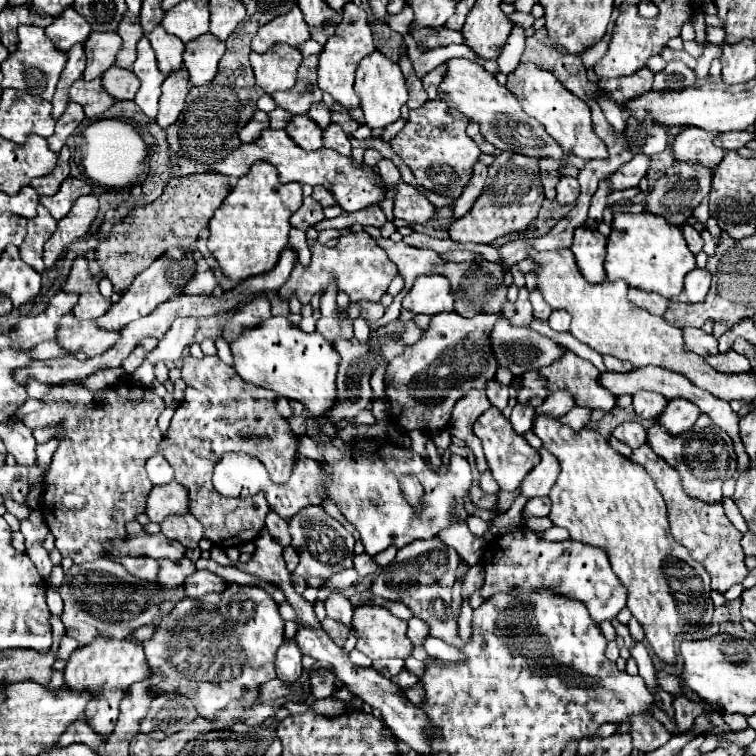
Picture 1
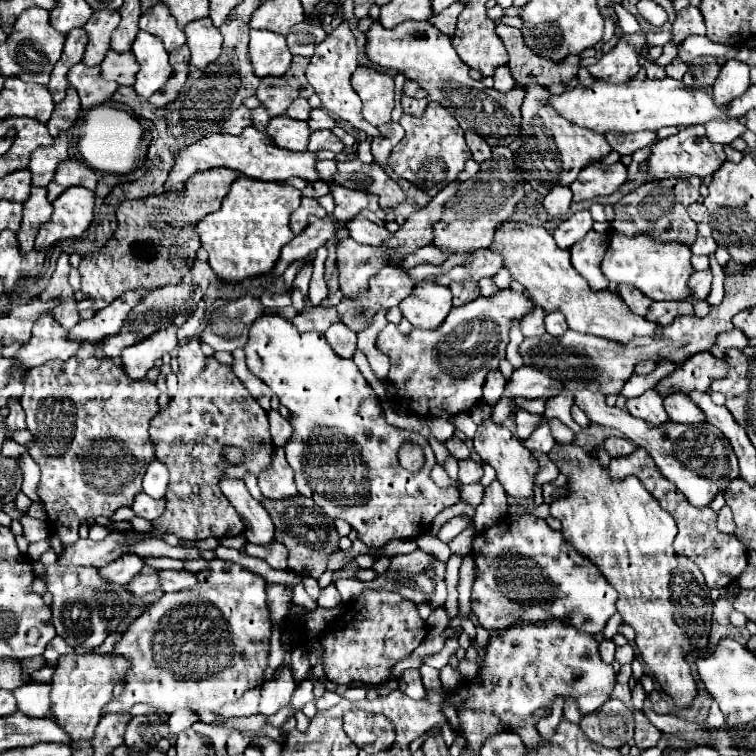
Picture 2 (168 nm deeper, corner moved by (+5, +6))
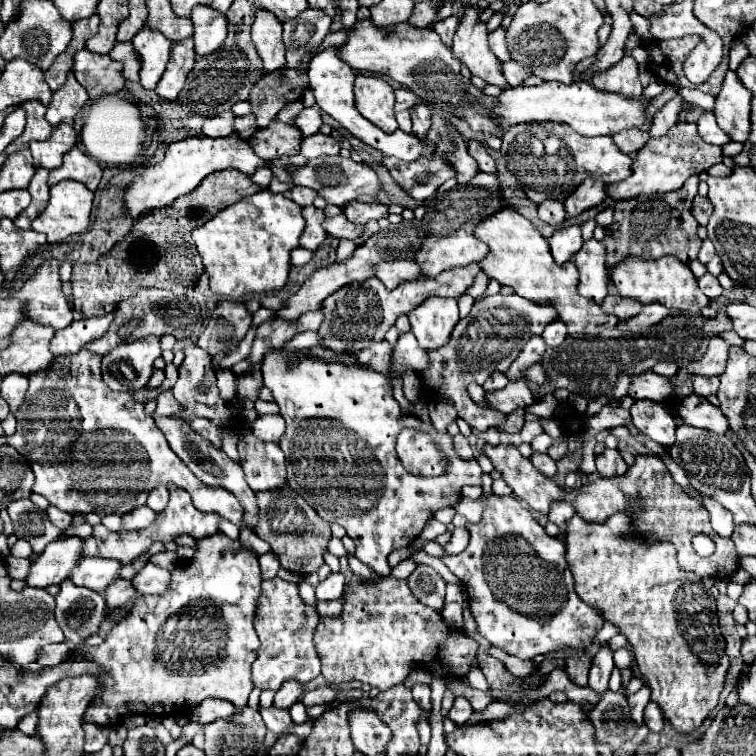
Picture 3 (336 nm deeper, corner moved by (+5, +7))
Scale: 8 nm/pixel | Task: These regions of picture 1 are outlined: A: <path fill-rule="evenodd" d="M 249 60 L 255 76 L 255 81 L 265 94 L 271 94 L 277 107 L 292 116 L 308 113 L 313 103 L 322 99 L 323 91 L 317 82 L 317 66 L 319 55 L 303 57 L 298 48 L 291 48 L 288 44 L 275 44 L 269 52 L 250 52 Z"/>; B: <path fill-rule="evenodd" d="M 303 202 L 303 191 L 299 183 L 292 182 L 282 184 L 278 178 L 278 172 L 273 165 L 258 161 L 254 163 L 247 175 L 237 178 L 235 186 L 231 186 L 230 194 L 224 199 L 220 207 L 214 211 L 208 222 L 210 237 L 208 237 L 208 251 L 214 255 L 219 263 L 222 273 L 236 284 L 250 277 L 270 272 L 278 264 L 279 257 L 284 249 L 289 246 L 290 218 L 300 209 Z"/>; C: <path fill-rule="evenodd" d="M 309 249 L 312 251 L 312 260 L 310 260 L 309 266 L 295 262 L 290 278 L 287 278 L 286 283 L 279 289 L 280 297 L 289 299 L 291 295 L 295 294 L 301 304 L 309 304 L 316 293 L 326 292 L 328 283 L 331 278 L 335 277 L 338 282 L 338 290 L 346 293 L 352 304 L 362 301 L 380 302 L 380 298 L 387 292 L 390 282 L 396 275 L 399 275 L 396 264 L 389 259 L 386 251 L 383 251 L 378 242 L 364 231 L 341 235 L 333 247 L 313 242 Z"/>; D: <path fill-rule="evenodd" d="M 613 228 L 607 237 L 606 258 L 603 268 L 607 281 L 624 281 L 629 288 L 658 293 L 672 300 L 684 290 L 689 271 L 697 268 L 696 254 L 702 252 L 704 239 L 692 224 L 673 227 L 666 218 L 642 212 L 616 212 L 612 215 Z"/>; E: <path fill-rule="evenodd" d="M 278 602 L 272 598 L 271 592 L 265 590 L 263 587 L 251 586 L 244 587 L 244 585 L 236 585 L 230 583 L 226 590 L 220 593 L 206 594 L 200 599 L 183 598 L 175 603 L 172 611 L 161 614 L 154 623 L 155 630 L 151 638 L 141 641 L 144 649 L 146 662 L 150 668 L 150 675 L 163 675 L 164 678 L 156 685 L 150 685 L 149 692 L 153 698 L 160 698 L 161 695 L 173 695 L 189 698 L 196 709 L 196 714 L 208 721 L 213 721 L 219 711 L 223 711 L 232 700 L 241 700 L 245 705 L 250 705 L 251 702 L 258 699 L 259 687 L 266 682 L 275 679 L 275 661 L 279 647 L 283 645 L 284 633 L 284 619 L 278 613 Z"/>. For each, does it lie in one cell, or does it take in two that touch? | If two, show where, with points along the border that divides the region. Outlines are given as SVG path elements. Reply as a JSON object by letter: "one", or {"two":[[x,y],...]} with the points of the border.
{"A":{"two":[[303,57],[296,69],[295,82],[291,87],[286,90],[274,91],[271,94]]},"B":"one","C":"one","D":{"two":[[681,228],[680,230],[687,248],[694,256]]},"E":"one"}

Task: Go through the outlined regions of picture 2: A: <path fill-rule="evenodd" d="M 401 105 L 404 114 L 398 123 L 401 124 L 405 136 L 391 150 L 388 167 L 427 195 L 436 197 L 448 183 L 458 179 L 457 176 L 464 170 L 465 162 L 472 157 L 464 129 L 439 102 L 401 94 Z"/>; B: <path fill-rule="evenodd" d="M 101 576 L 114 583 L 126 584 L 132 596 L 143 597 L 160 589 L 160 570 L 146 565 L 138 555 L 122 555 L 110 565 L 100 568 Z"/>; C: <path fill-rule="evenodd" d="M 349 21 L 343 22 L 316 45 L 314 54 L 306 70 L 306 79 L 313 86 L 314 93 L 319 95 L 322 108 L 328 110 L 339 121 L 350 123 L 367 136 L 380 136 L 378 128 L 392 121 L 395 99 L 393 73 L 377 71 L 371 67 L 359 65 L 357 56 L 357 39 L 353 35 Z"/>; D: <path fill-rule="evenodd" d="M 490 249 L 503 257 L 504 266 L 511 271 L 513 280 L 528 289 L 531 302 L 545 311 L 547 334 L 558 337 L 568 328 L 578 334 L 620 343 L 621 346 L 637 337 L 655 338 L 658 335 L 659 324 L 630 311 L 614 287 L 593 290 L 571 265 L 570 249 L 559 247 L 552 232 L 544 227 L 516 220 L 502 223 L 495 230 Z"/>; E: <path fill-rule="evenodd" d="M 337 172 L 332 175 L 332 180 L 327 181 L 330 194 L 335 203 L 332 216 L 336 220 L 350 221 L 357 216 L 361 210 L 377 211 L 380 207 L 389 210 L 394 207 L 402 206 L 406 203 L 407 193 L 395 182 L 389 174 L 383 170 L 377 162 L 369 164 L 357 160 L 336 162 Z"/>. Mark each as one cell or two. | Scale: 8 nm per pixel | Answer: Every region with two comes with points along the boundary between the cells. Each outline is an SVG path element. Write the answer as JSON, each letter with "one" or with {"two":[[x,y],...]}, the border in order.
{"A":{"two":[[428,101],[421,114],[404,113]]},"B":{"two":[[145,564],[136,575],[126,584]]},"C":{"two":[[358,64],[350,77],[350,85],[360,99],[361,115],[377,128]]},"D":{"two":[[546,313],[551,311],[560,312],[564,316],[568,327]]},"E":{"two":[[331,180],[345,186],[372,192],[380,206]]}}

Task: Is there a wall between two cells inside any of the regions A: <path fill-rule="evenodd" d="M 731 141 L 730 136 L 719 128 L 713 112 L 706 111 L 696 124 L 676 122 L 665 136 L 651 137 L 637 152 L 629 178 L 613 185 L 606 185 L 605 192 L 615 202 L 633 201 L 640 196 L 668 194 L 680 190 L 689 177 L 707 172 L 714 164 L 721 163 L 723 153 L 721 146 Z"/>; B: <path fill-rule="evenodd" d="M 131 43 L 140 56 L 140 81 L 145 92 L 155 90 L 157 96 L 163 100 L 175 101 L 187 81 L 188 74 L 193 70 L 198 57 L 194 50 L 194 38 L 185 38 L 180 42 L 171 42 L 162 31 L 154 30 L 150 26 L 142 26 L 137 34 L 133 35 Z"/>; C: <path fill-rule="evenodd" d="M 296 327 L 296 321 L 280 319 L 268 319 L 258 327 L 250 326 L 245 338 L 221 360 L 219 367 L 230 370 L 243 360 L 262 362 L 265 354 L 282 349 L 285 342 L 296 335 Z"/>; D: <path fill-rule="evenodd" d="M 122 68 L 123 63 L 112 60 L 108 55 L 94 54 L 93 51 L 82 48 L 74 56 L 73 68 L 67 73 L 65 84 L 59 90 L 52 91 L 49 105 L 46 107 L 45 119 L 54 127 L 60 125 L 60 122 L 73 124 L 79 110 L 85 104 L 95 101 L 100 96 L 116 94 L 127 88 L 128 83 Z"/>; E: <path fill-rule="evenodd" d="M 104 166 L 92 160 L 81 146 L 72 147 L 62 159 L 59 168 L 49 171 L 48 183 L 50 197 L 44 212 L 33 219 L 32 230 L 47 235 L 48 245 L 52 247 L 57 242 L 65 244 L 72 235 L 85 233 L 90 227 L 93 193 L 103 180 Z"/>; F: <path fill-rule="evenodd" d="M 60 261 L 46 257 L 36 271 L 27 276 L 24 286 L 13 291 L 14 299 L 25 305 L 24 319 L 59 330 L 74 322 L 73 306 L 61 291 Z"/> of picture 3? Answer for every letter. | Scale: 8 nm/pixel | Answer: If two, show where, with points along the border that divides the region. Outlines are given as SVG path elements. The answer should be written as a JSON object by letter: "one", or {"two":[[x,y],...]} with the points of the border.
{"A":{"two":[[696,124],[697,133],[704,141],[720,147]]},"B":{"two":[[173,43],[168,62],[155,89]]},"C":{"two":[[258,327],[254,332],[250,351],[246,359]]},"D":{"two":[[72,71],[72,74],[84,87],[91,101]]},"E":{"two":[[50,185],[61,179],[74,179],[80,181],[93,192]]},"F":"one"}

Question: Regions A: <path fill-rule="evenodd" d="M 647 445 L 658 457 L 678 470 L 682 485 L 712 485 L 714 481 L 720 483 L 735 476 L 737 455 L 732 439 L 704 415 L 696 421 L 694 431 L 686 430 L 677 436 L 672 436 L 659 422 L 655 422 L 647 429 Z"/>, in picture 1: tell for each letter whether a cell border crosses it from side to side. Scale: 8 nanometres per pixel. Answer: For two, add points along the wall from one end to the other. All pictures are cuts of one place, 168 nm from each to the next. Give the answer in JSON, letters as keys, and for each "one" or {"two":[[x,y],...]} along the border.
{"A":"one"}

